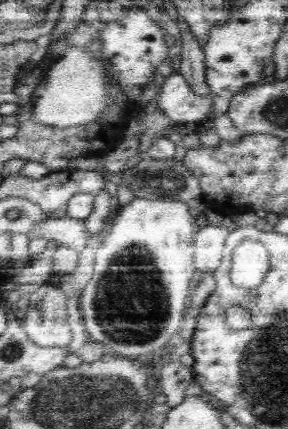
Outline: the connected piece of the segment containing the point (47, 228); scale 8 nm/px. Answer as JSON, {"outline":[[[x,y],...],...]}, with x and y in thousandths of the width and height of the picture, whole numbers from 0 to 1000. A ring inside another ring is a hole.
{"outline":[[[236,506],[181,508],[149,515],[118,538],[101,545],[104,559],[118,555],[160,555],[163,559],[191,559],[201,571],[219,571],[260,580],[288,583],[306,566],[299,545],[309,543],[299,531],[295,513],[257,513]]]}

